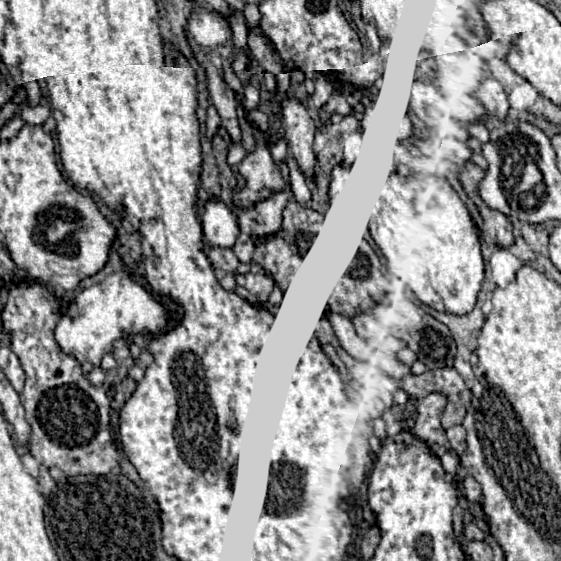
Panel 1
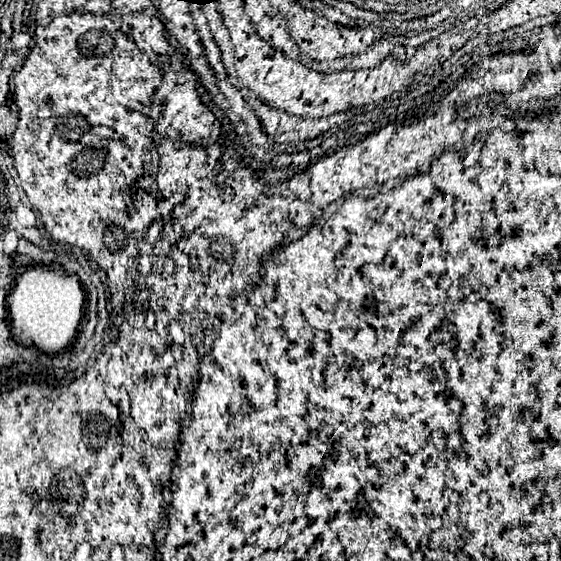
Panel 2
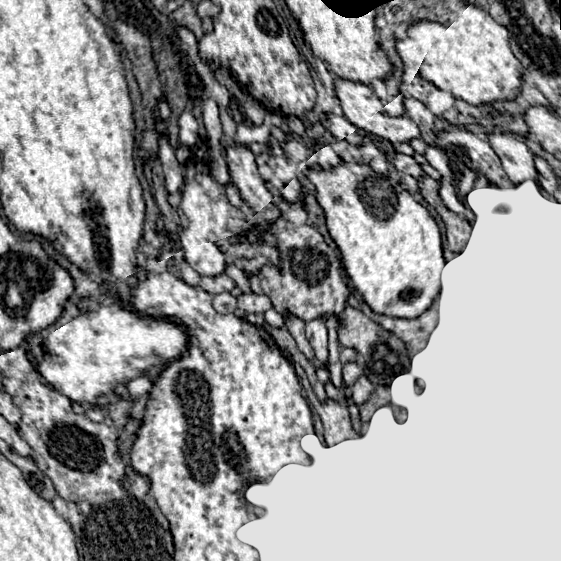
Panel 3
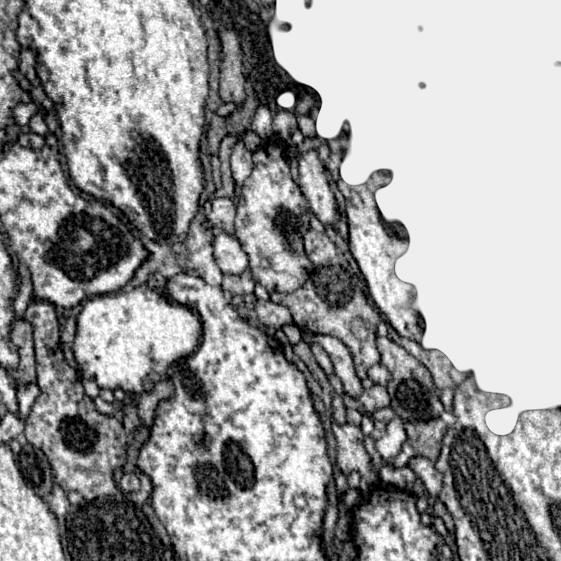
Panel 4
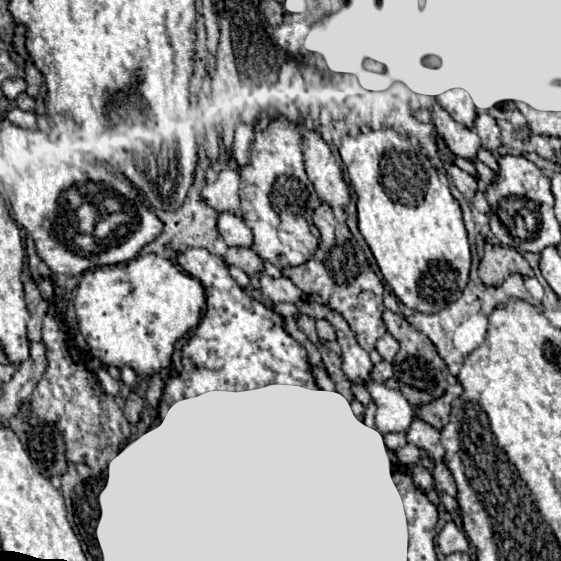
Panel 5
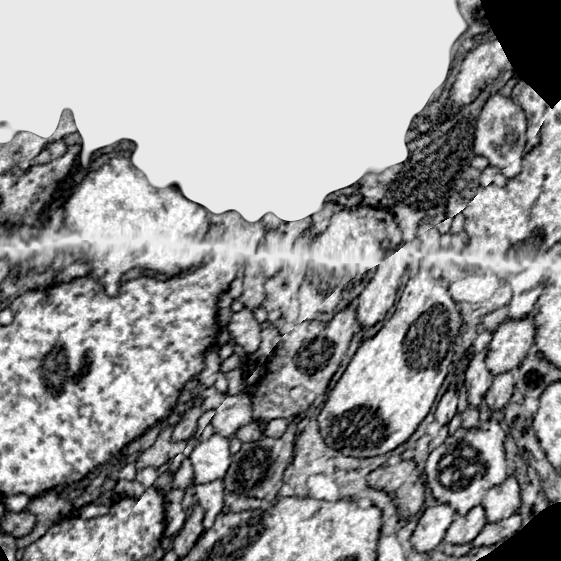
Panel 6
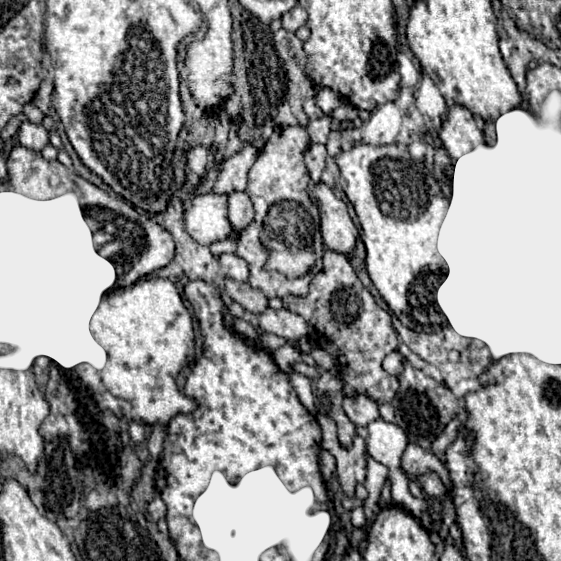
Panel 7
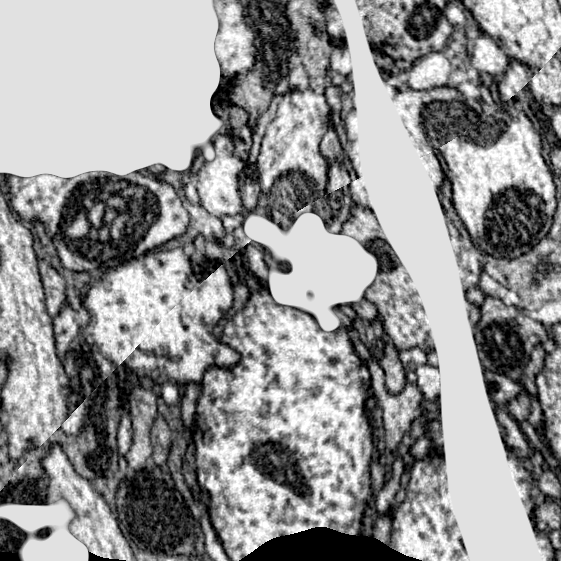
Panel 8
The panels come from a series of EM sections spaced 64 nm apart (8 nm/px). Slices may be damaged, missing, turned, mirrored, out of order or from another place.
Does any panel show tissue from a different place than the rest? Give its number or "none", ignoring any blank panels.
2

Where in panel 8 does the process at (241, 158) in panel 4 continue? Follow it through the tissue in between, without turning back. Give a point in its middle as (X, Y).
(251, 192)

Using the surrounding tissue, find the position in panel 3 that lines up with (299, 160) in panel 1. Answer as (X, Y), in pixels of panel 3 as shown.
(249, 195)

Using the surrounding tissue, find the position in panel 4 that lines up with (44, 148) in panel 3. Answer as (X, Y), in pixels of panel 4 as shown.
(117, 116)

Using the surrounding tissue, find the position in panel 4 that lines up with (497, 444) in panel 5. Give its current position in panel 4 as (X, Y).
(493, 472)

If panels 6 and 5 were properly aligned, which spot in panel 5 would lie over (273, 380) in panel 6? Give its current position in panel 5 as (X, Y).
(348, 318)

